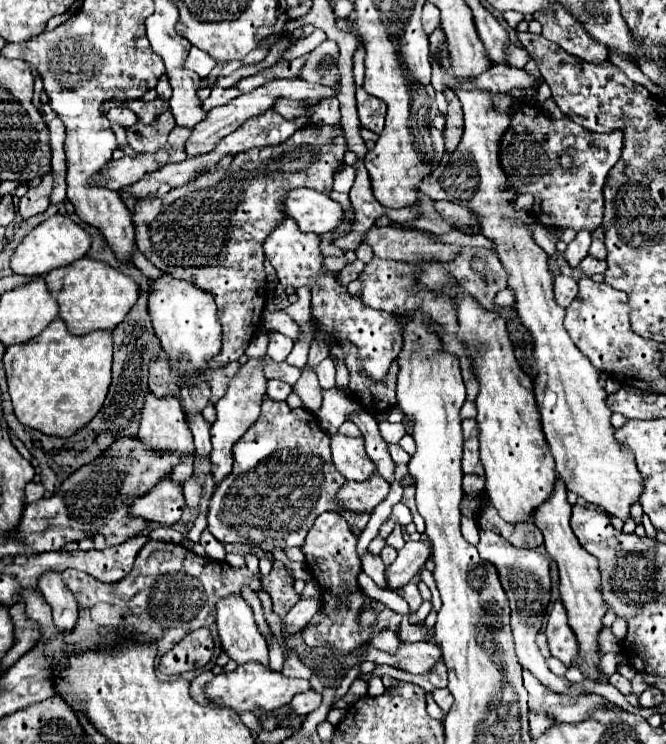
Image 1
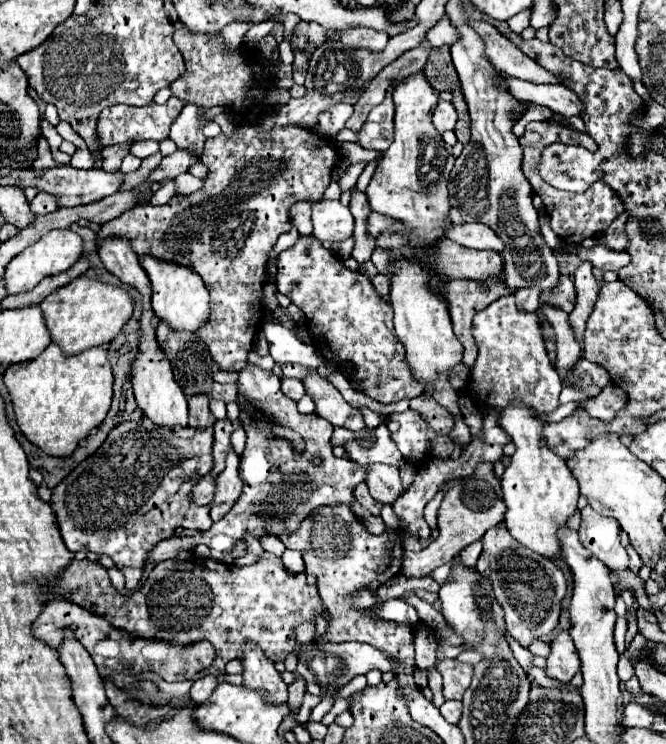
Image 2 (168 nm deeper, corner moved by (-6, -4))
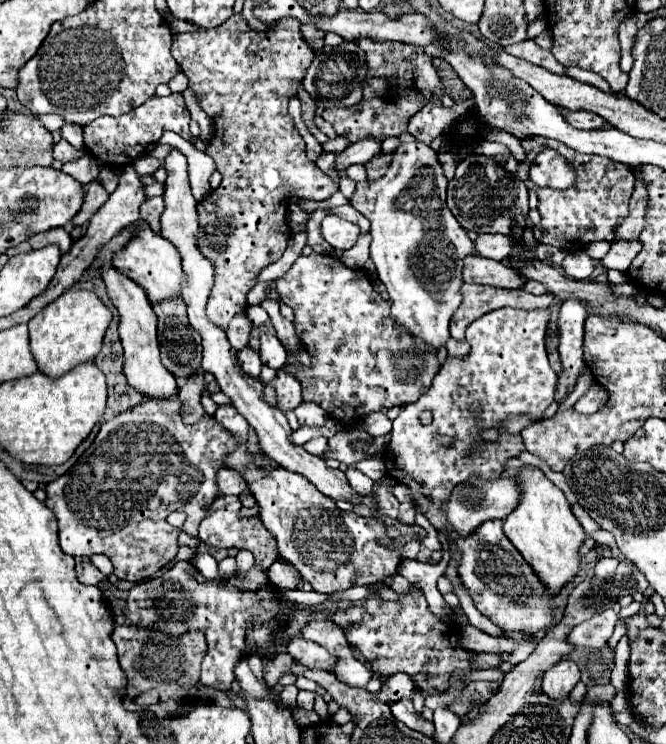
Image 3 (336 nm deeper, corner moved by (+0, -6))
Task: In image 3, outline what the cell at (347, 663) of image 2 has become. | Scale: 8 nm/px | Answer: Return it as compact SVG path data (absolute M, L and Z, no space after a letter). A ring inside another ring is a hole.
M294 637L286 641L286 651L290 655L294 655L294 659L298 659L302 665L306 667L318 667L318 669L330 669L336 659L318 643L314 641L306 641L304 637Z

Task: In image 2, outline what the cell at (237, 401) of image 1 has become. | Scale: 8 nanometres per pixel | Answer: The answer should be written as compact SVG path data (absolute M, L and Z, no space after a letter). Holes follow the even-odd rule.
M230 449L226 455L226 467L216 477L214 499L208 505L212 521L220 521L224 517L224 513L228 513L228 509L232 509L236 497L240 497L242 481L238 475L238 463L240 463L240 457L234 453L234 449Z

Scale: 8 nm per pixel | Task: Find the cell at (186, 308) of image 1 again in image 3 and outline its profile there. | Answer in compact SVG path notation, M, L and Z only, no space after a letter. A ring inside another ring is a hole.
M144 221L134 231L134 237L126 243L126 247L122 251L118 251L118 255L114 255L112 267L118 269L120 273L124 273L126 277L130 277L134 283L138 283L146 291L146 297L152 303L164 301L168 297L176 297L182 291L184 275L182 275L178 249L170 241L156 235Z

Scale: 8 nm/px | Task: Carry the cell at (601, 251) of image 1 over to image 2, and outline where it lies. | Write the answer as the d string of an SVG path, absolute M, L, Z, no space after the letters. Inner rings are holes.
M622 213L620 217L616 217L616 221L612 221L612 225L606 229L606 233L600 237L600 245L606 245L608 249L616 249L616 251L624 251L626 249L626 233L624 233L624 221L626 221L626 213Z

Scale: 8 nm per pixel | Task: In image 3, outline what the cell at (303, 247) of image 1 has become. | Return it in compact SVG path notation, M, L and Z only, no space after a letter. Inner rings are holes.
M300 255L292 269L276 281L276 291L280 293L282 303L294 309L296 335L310 355L310 367L292 365L288 373L300 381L302 399L320 405L330 419L350 425L354 417L362 419L374 411L386 413L396 405L402 407L414 403L430 389L434 375L440 371L440 363L436 357L438 351L426 341L418 337L414 339L410 331L394 323L394 319L390 317L392 303L382 299L380 293L372 289L372 283L362 271L346 267L332 255Z

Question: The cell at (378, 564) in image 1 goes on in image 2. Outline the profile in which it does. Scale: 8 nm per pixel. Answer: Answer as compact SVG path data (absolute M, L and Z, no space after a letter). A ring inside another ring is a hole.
M358 501L352 502L352 511L354 514L362 518L367 530L374 535L381 535L385 531L384 521L380 516L372 515L368 510L364 509Z

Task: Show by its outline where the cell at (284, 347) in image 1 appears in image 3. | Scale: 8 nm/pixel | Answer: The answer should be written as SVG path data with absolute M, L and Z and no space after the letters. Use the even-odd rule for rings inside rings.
M270 333L260 335L260 359L264 365L268 365L272 369L284 367L288 355L286 355L286 351L276 335L270 335Z

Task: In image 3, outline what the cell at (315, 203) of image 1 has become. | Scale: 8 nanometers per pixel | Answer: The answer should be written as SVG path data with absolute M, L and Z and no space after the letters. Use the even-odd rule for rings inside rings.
M328 215L324 217L322 221L322 237L334 247L334 249L352 249L356 245L356 239L360 235L360 227L350 223L350 221L344 221L340 217L334 217L334 215Z

